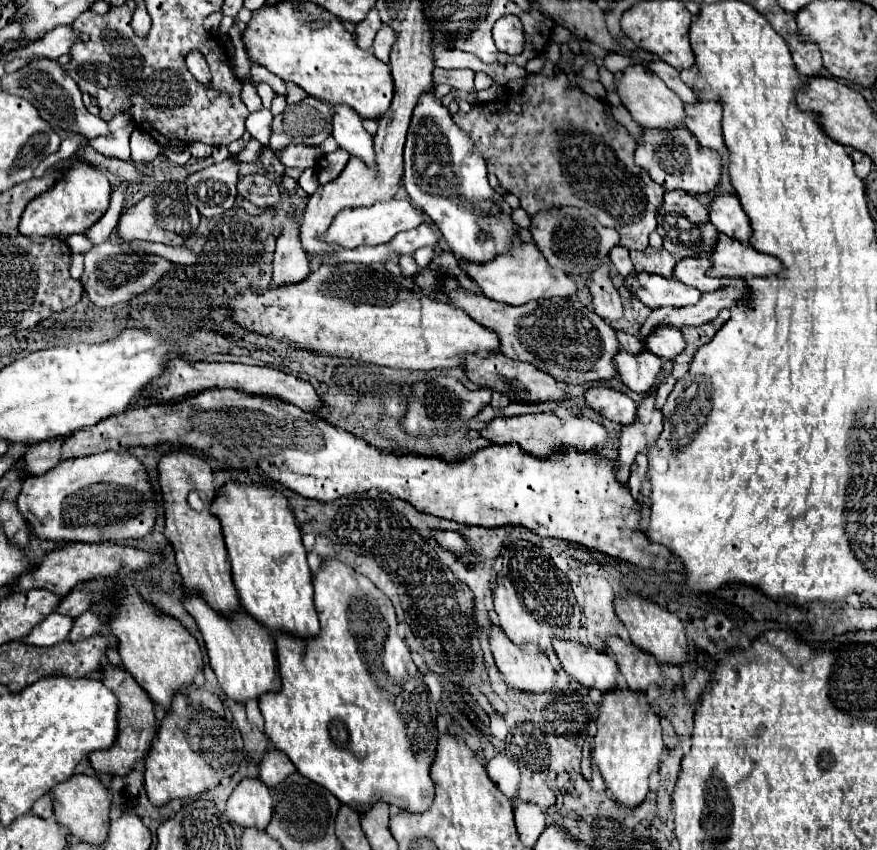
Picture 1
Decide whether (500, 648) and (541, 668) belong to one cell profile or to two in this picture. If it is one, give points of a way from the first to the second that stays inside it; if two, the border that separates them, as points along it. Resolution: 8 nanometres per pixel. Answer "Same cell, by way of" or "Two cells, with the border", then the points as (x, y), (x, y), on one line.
Same cell, by way of (517, 668)

